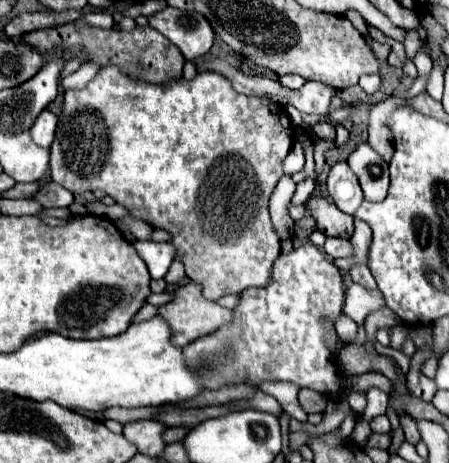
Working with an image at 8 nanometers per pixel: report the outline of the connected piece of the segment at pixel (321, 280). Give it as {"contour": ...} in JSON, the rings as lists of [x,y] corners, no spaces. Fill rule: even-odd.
{"contour":[[[312,242],[296,246],[288,254],[280,254],[272,268],[272,282],[264,288],[248,288],[240,296],[240,304],[234,308],[236,318],[232,324],[216,330],[212,336],[204,336],[202,340],[196,340],[186,346],[184,354],[188,360],[200,362],[208,374],[204,376],[204,382],[210,390],[216,390],[226,378],[236,376],[248,376],[250,380],[274,380],[274,378],[290,378],[292,382],[300,384],[302,388],[312,388],[328,398],[336,398],[340,394],[342,374],[336,368],[336,362],[330,362],[330,352],[324,344],[324,328],[322,328],[322,316],[334,320],[342,314],[345,301],[343,279],[340,270],[316,248]]]}

